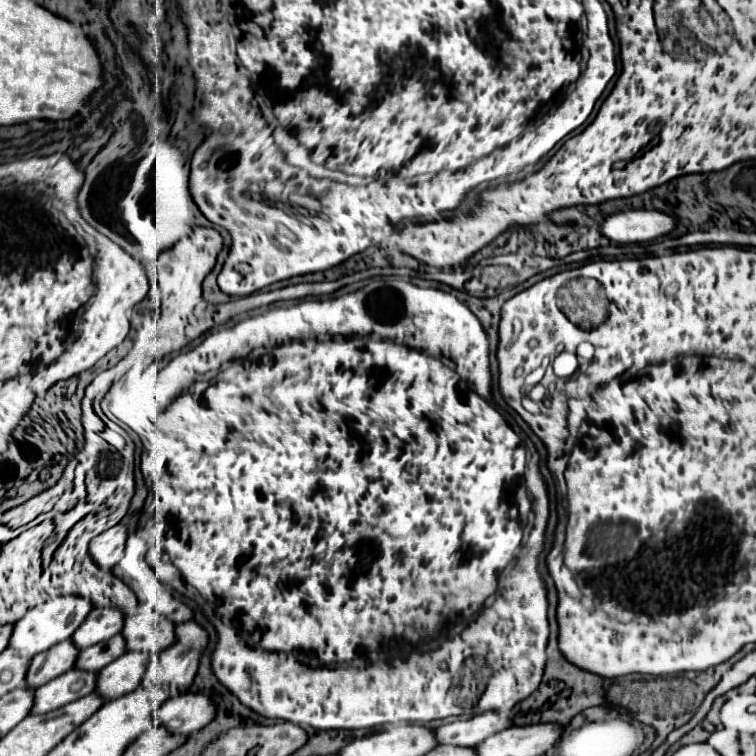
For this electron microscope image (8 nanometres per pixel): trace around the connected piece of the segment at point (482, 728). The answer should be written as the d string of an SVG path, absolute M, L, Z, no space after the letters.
M481 713L471 719L457 719L453 723L445 723L435 729L435 737L439 745L459 745L459 747L475 747L485 737L495 731L503 731L511 725L511 721L499 713Z

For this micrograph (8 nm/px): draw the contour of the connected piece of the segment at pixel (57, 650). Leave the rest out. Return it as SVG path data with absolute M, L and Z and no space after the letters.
M69 639L65 643L57 643L57 647L51 647L49 651L43 651L41 655L35 655L25 677L27 689L35 691L37 687L49 683L51 679L67 673L73 667L75 657L77 649Z

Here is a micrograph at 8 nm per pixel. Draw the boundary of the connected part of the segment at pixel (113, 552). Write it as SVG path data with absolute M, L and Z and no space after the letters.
M119 523L91 539L89 555L101 569L109 571L121 561L125 551L125 541L127 541L127 527Z

